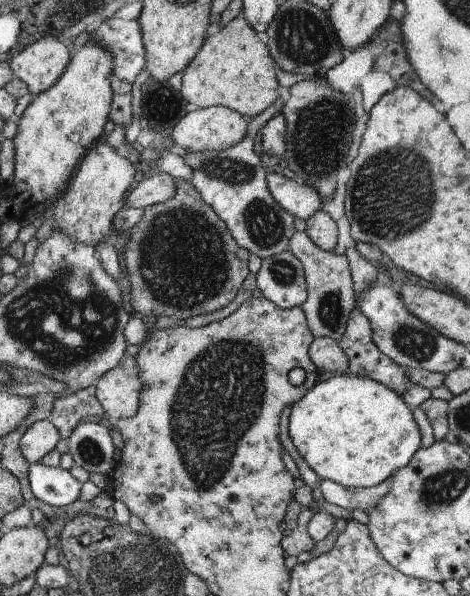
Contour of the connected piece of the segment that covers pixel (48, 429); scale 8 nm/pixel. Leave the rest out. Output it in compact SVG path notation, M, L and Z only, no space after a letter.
M51 420L35 422L19 440L19 450L29 464L37 464L47 452L51 452L59 440L59 430Z

